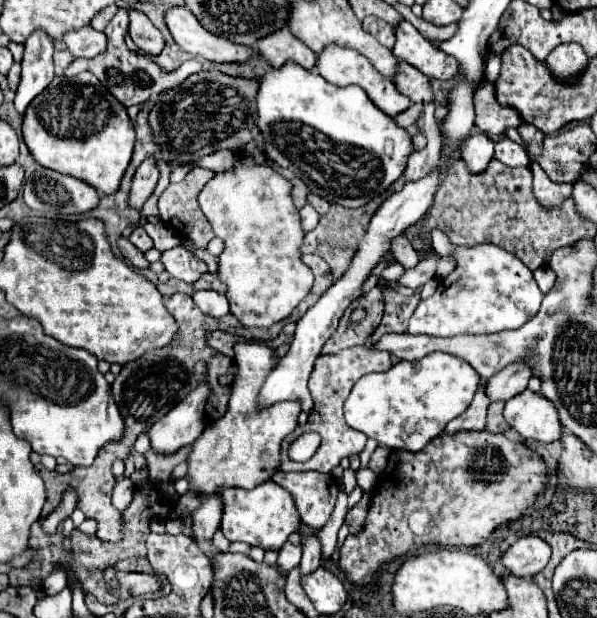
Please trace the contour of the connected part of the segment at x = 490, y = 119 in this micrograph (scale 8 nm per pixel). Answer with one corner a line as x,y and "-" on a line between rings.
487,81
481,83
481,87
475,91
475,125
489,135
503,135
507,129
511,127
519,127
523,125
521,115
511,109
511,107
503,107
499,105
497,97
495,97
495,87

